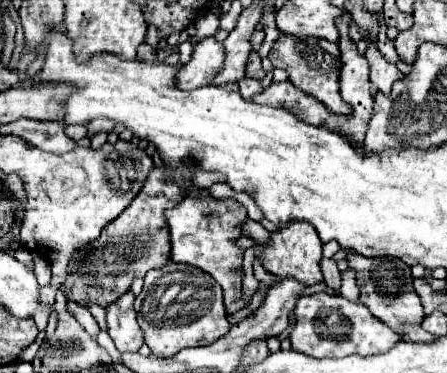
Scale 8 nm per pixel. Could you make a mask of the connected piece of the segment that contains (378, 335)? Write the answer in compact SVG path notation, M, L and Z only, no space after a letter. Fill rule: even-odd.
M315 293L305 295L295 305L295 323L289 333L289 343L293 351L311 355L311 357L345 357L351 353L357 355L377 355L389 351L401 337L385 327L379 319L363 307L363 303L353 303L341 295Z

